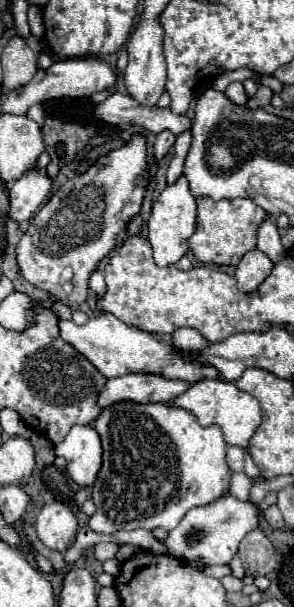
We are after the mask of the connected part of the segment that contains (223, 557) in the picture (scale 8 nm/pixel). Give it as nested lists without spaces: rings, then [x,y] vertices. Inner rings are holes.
[[[225,496],[221,500],[215,500],[213,504],[191,508],[181,520],[181,524],[169,532],[165,546],[169,548],[169,554],[181,560],[201,558],[205,564],[229,564],[239,550],[239,542],[251,530],[255,530],[257,524],[257,508],[251,502],[241,502],[233,496]]]

